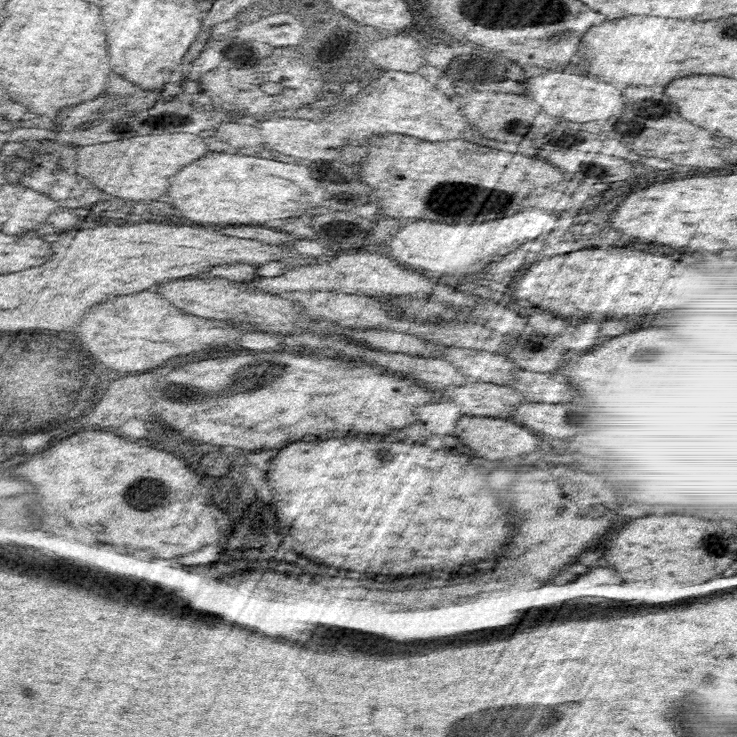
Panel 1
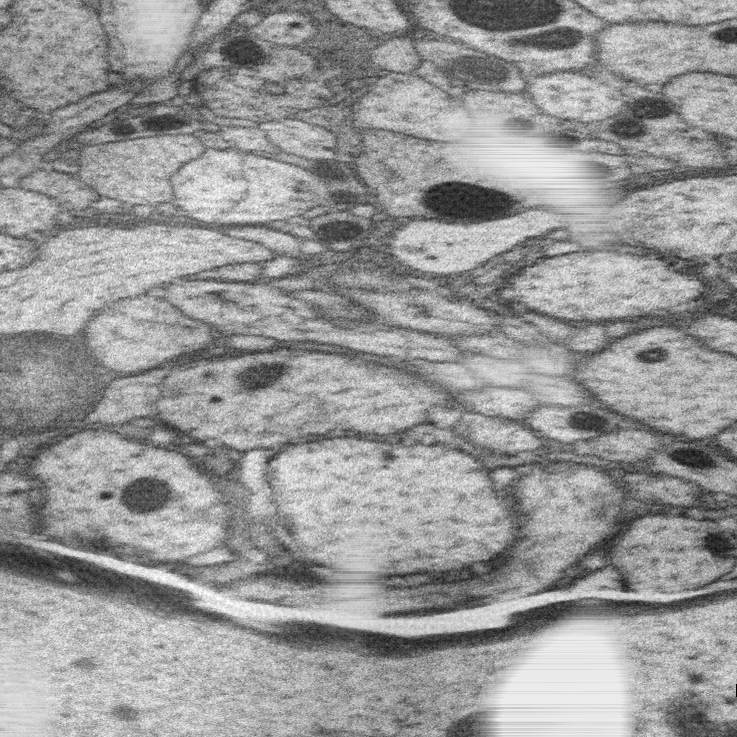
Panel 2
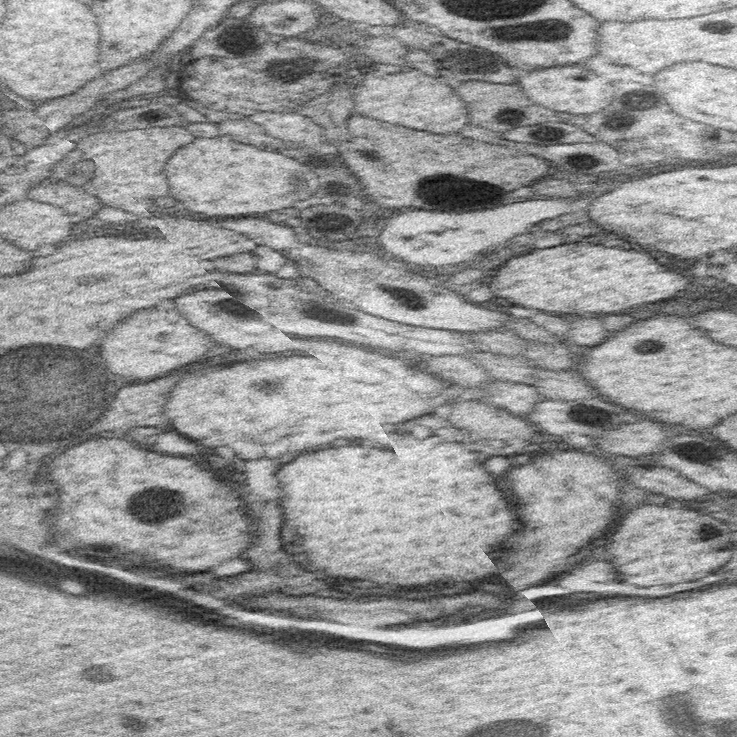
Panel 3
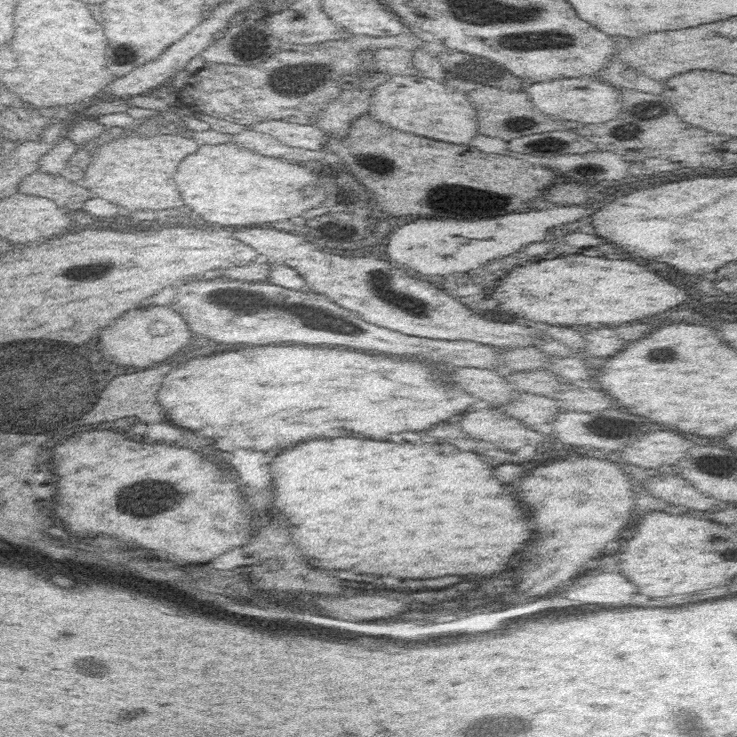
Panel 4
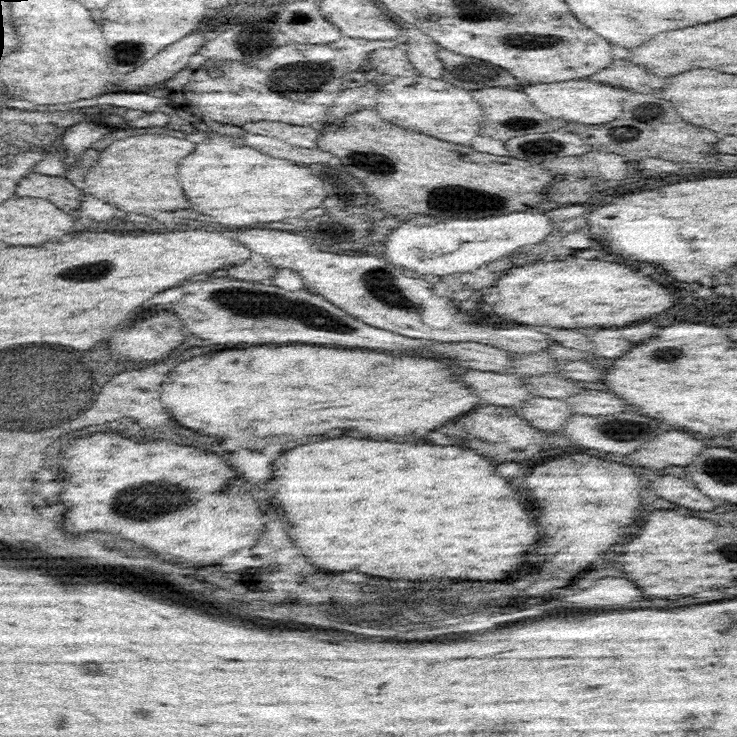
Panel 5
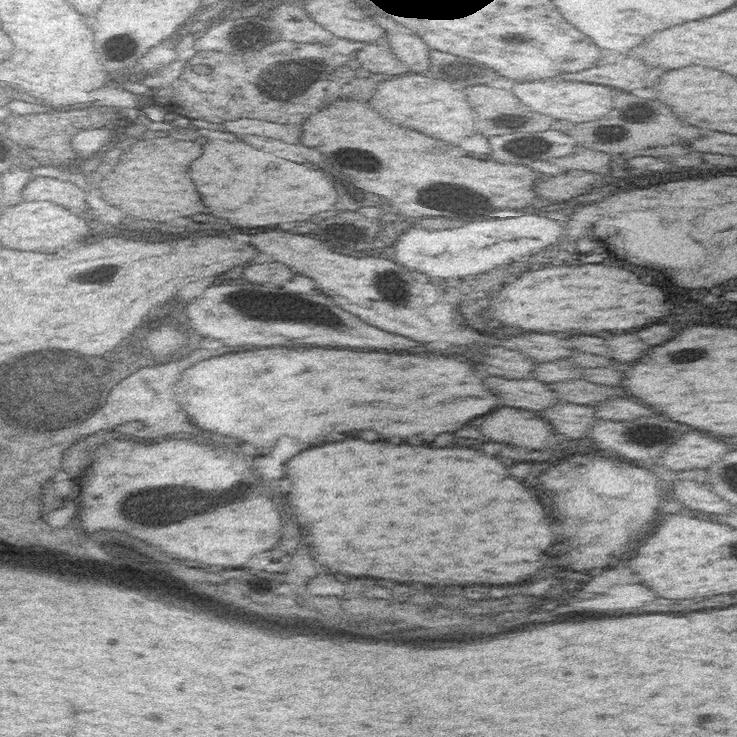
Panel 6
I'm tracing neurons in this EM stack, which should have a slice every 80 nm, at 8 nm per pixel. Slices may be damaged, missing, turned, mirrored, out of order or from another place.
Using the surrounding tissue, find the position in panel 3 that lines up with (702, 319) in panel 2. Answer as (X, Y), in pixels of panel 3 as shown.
(694, 310)

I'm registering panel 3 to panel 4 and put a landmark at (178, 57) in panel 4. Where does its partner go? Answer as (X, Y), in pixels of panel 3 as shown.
(170, 48)

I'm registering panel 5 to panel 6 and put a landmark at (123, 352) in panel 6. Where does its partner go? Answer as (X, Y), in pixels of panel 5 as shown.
(112, 350)

